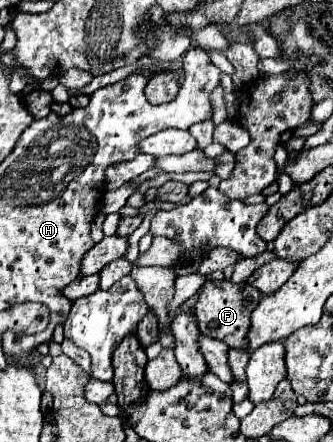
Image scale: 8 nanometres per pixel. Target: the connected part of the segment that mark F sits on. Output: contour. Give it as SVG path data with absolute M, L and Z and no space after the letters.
M206 279L200 293L198 293L198 301L194 305L200 333L206 335L206 337L224 341L230 349L240 349L240 347L244 349L246 333L248 333L248 327L250 327L250 315L257 307L260 298L261 293L256 288L246 285L246 283L234 285L226 279L222 279L222 281Z

